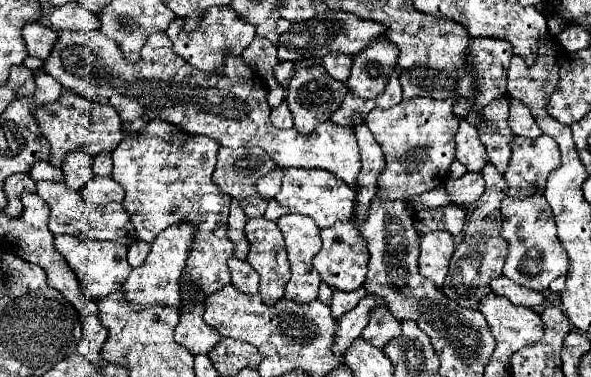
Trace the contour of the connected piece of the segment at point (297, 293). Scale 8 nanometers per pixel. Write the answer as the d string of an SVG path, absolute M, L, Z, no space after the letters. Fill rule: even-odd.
M288 214L276 220L280 226L280 232L284 236L286 242L286 252L288 252L288 260L292 264L292 276L286 284L286 292L284 298L288 300L298 300L298 302L312 302L318 298L318 286L320 286L320 274L314 270L312 266L312 256L320 250L320 228L308 218L308 216L300 216L300 214Z

